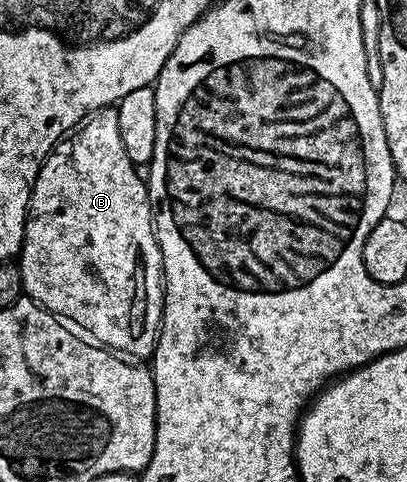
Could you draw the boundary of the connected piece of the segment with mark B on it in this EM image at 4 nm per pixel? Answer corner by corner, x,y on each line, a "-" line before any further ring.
106,106
103,110
97,110
70,137
60,141
43,161
35,187
31,189
31,201
27,204
27,223
23,229
23,249
17,258
23,281
23,294
26,297
32,302
39,303
44,310
50,310
52,314
66,320
72,327
80,331
88,330
83,332
90,335
98,345
131,360
150,359
159,339
159,325
163,323
163,307
159,305
159,253
155,242
151,242
151,226
147,214
149,199
151,198
147,194
146,181
141,177
135,163
129,160
129,156
125,156
125,144
121,144
121,131
117,125
115,106

